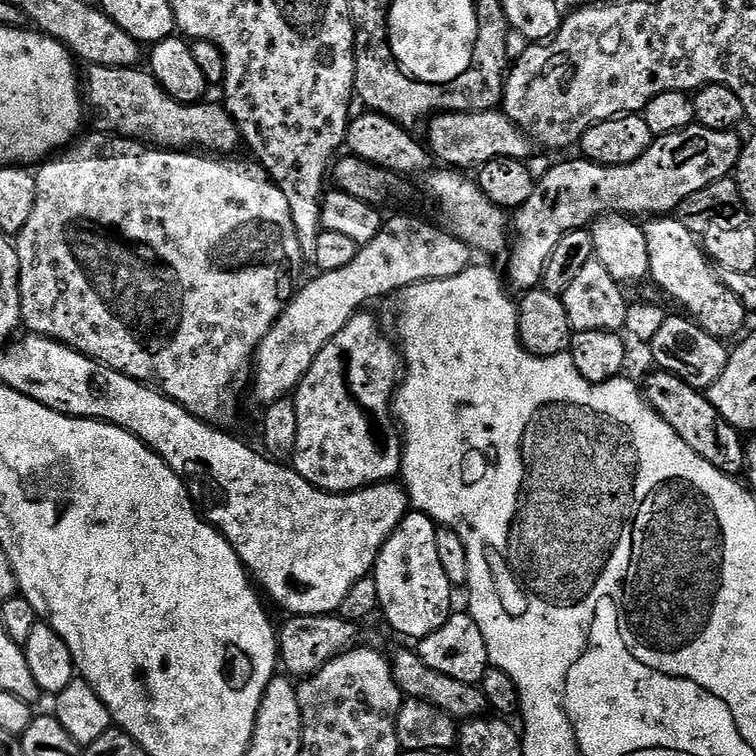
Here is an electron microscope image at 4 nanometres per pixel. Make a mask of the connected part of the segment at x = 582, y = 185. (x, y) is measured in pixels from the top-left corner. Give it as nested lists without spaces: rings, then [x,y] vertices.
[[[695,123],[692,127],[683,128],[674,134],[655,137],[651,146],[637,160],[629,164],[596,164],[587,158],[556,162],[544,178],[536,181],[534,194],[530,194],[530,199],[522,207],[515,209],[514,251],[507,257],[509,258],[507,279],[510,284],[512,279],[511,287],[520,288],[519,290],[541,287],[544,267],[546,262],[550,262],[554,246],[558,246],[558,242],[567,232],[588,228],[599,216],[623,214],[633,218],[641,218],[640,216],[664,218],[675,213],[682,201],[690,198],[690,194],[698,194],[698,190],[706,190],[706,186],[714,182],[729,179],[735,173],[736,163],[740,161],[742,140],[736,135],[735,131],[710,130]]]

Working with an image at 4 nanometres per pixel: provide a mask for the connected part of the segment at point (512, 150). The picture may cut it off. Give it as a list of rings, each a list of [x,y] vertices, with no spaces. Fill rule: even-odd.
[[[493,110],[490,112],[445,112],[437,115],[431,121],[432,144],[430,140],[430,151],[441,165],[452,170],[479,170],[486,162],[494,162],[494,158],[514,158],[515,160],[527,161],[533,155],[534,141],[523,130],[512,121],[503,111]]]

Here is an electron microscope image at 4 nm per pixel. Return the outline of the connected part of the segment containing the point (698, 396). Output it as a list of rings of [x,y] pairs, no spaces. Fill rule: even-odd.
[[[652,370],[644,384],[642,380],[642,391],[644,401],[671,426],[678,438],[682,438],[682,442],[686,442],[686,446],[690,446],[690,450],[694,450],[694,454],[698,454],[706,462],[710,462],[710,466],[727,476],[736,478],[745,471],[748,462],[745,437],[739,428],[730,426],[730,422],[726,422],[726,418],[722,418],[722,414],[714,410],[701,389],[691,388],[669,372]]]

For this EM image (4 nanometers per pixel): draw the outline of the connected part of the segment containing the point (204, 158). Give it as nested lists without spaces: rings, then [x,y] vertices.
[[[85,135],[59,154],[45,159],[36,172],[38,194],[34,214],[30,214],[26,226],[14,237],[20,267],[23,327],[29,333],[56,340],[107,368],[157,388],[199,420],[216,428],[231,429],[231,424],[240,416],[240,395],[243,392],[245,395],[254,372],[256,350],[276,319],[284,313],[297,287],[296,275],[300,272],[302,253],[294,230],[294,218],[290,218],[290,202],[286,202],[286,194],[282,194],[268,171],[251,159],[217,158],[196,150],[154,148],[141,140],[127,140],[124,136],[95,135]]]

